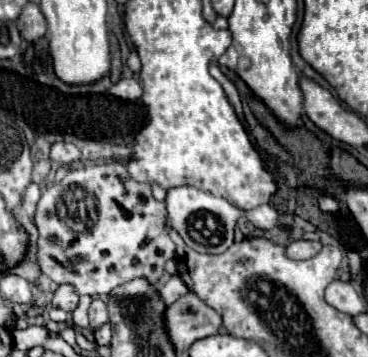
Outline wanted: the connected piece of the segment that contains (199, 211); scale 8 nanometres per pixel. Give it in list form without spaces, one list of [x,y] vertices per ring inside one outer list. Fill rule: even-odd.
[[[181,185],[181,187],[171,187],[171,189],[167,191],[165,205],[167,205],[167,213],[169,213],[169,223],[171,223],[171,227],[183,237],[183,241],[185,241],[191,249],[195,249],[195,251],[199,251],[199,253],[219,255],[219,253],[223,253],[223,251],[227,251],[227,249],[231,247],[231,243],[233,243],[233,229],[235,229],[237,219],[241,217],[241,211],[239,211],[235,205],[231,205],[227,199],[217,197],[217,195],[211,195],[211,193],[207,193],[207,191],[201,191],[201,189],[197,189],[197,187],[191,187],[191,185]],[[205,215],[213,215],[213,217],[217,219],[217,223],[219,223],[217,231],[211,233],[211,235],[203,235],[203,227],[199,227],[199,225],[195,227],[195,225],[193,225],[193,223],[197,223],[199,219],[203,219]]]

